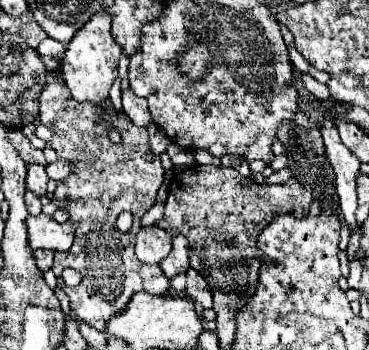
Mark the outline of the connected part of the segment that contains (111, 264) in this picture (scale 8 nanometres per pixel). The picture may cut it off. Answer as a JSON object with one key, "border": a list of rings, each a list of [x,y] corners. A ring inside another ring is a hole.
{"border":[[[47,71],[47,83],[39,97],[43,125],[57,123],[53,127],[51,147],[61,159],[69,159],[75,165],[75,173],[59,183],[55,189],[55,199],[69,197],[71,203],[63,209],[69,213],[69,221],[75,227],[75,241],[67,253],[55,253],[55,263],[51,271],[57,277],[57,285],[67,293],[71,309],[87,325],[97,331],[105,329],[105,321],[125,307],[129,295],[137,291],[147,291],[151,295],[165,295],[169,289],[169,279],[161,273],[159,265],[145,265],[137,261],[133,253],[133,237],[141,227],[141,217],[155,205],[157,191],[163,183],[165,171],[159,157],[149,147],[149,135],[145,127],[133,125],[125,113],[115,113],[109,107],[99,107],[93,103],[79,103],[71,97],[61,73]],[[101,111],[111,111],[111,117],[119,115],[121,143],[113,143],[107,129],[97,123]],[[129,211],[133,215],[133,227],[121,233],[115,225],[117,215]],[[63,269],[75,269],[83,275],[83,283],[77,287],[67,287],[61,273]]]}

